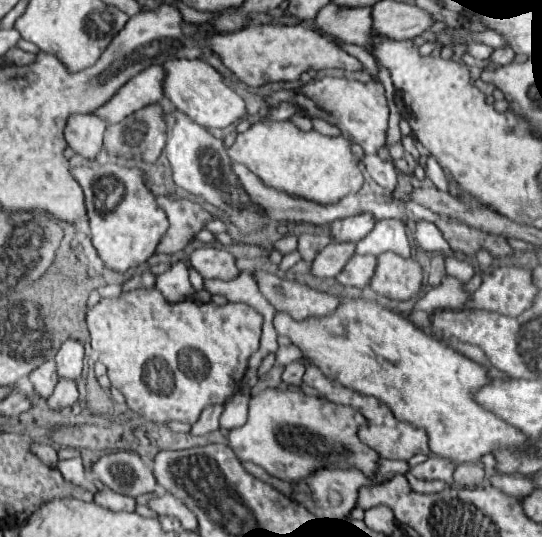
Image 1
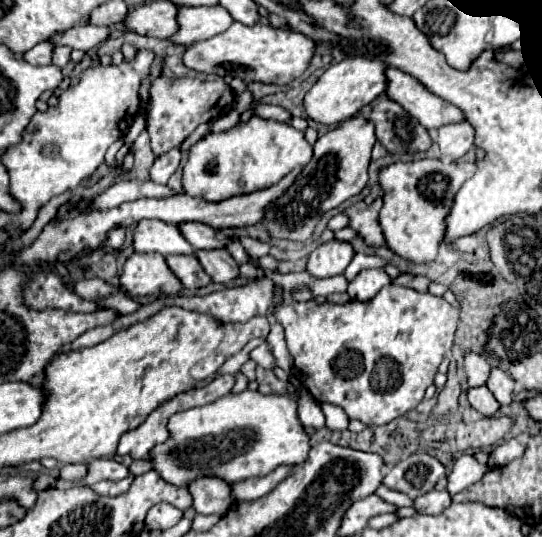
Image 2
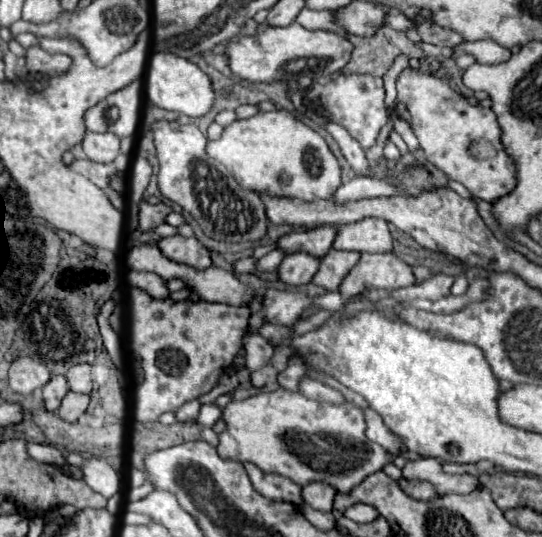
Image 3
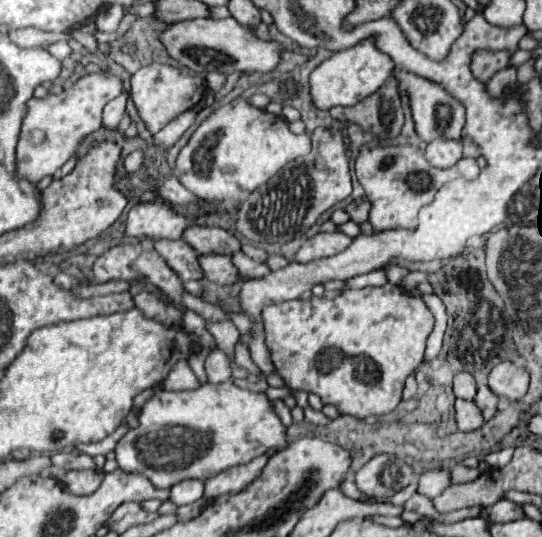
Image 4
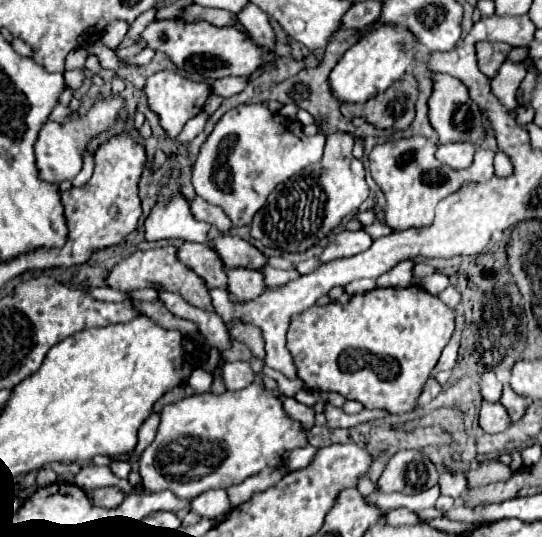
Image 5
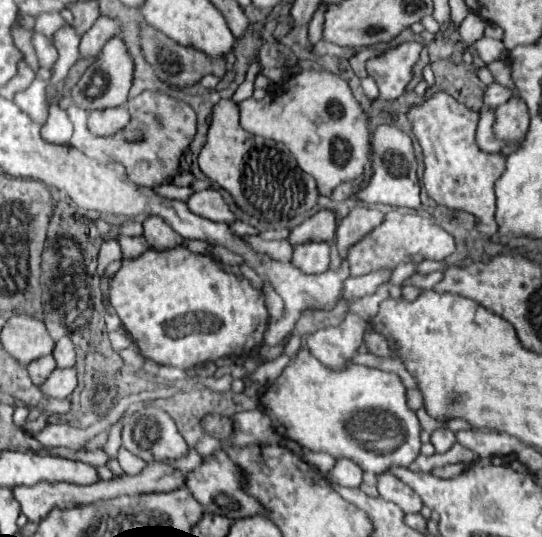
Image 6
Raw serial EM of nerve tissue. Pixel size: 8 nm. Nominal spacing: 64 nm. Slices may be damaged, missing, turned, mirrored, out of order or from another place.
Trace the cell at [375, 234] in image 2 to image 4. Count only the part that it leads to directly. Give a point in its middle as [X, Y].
[359, 213]

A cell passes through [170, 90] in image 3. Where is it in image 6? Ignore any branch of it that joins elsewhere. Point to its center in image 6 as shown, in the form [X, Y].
[186, 17]

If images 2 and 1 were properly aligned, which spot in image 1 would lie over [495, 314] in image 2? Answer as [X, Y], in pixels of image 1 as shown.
[46, 314]

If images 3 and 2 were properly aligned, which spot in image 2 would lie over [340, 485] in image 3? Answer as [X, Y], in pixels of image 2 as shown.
[190, 486]

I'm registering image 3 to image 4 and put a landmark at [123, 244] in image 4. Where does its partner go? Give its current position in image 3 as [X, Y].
[389, 253]

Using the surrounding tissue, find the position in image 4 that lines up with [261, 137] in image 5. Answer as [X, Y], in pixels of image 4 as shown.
[249, 132]

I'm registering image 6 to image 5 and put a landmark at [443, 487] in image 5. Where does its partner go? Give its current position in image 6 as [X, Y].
[114, 448]

